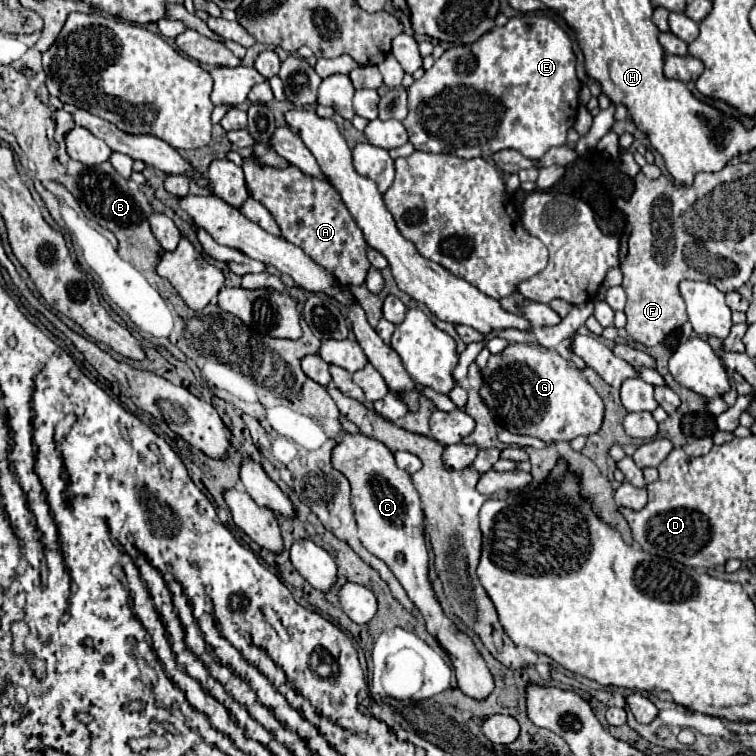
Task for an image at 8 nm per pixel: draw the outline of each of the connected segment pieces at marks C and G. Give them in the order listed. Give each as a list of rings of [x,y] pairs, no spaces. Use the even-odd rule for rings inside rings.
[[[346,434],[332,450],[332,464],[340,470],[352,486],[352,508],[358,522],[360,542],[388,564],[398,582],[404,586],[408,598],[420,610],[426,620],[428,632],[446,650],[452,668],[456,672],[458,688],[472,698],[486,698],[494,690],[492,674],[476,650],[472,638],[456,628],[456,624],[444,614],[436,592],[428,576],[428,548],[424,538],[424,516],[420,496],[410,480],[410,474],[396,466],[394,454],[378,440],[370,440],[364,434]]]
[[[510,344],[502,354],[490,356],[486,372],[482,372],[482,398],[490,408],[498,426],[514,434],[536,436],[544,442],[570,442],[576,436],[596,434],[604,420],[604,404],[596,390],[586,382],[578,368],[572,368],[558,352],[534,344]]]

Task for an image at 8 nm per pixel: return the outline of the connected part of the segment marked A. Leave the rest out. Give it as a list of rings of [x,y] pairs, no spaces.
[[[252,158],[244,160],[242,170],[254,200],[268,208],[288,242],[302,248],[306,256],[334,274],[342,284],[364,284],[370,268],[366,258],[366,240],[332,184],[326,180],[314,180],[294,166],[284,170],[262,168],[254,164]]]

